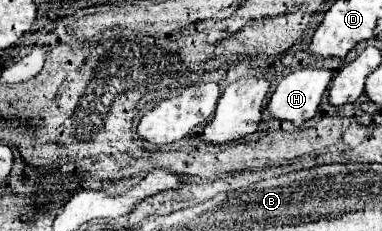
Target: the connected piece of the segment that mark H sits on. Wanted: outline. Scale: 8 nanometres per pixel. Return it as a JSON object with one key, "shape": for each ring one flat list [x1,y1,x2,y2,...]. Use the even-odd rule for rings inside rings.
{"shape":[[298,69,284,77,270,97,268,113,278,121,292,121,300,127,318,111,320,99,332,79,332,71]]}

